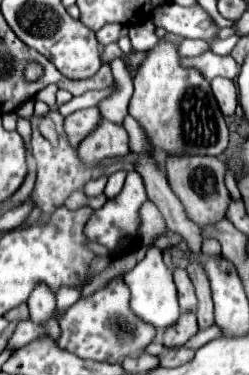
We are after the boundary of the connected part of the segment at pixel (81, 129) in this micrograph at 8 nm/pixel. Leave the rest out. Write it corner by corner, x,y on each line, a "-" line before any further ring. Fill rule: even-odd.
98,108
78,110
78,112
70,114
70,116
66,116
64,124
66,124
66,132
68,132
68,136
70,136
70,142
72,142
74,146
78,146
78,142
80,142
86,134
90,134
90,132
94,130
94,126
98,124
98,120
100,120

